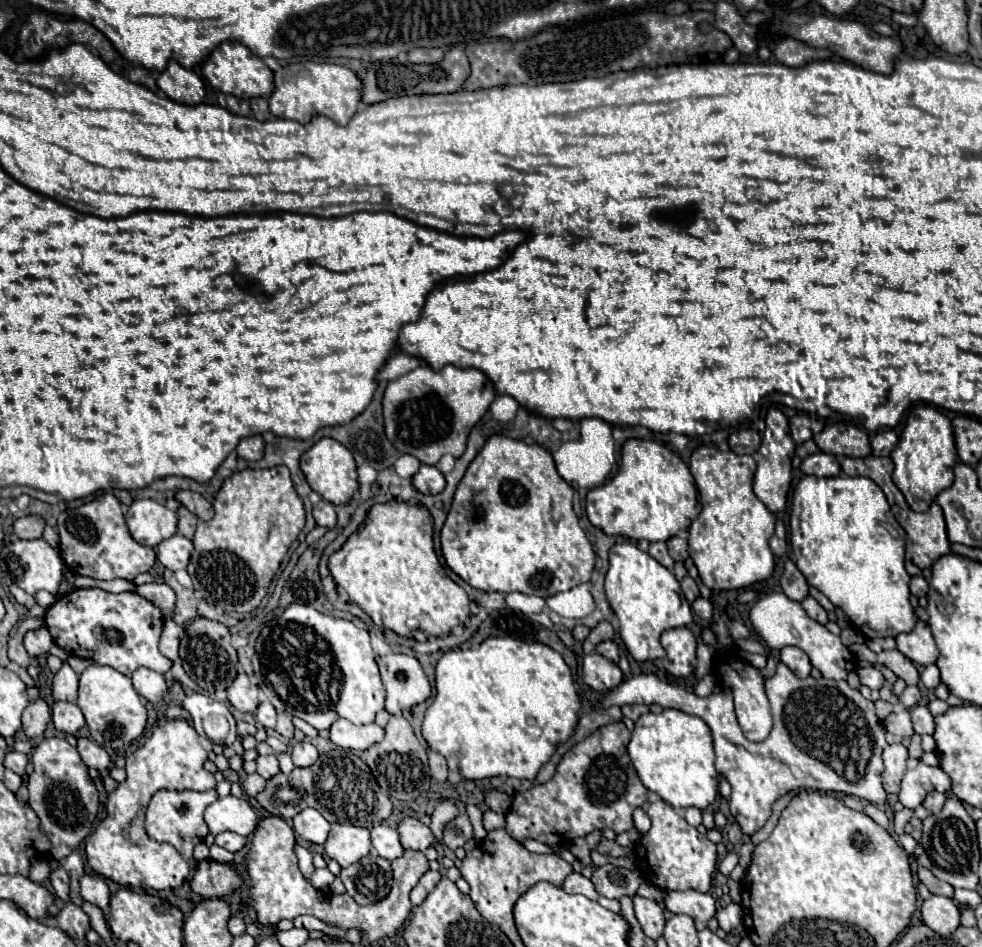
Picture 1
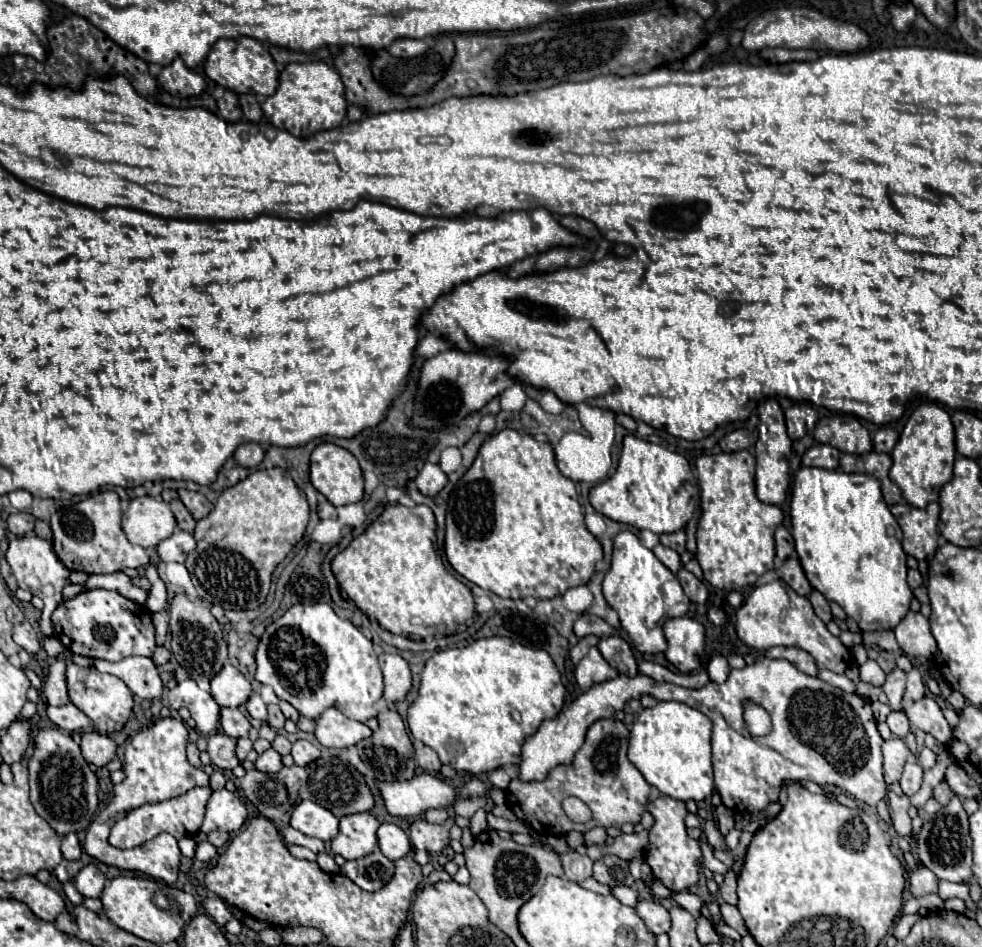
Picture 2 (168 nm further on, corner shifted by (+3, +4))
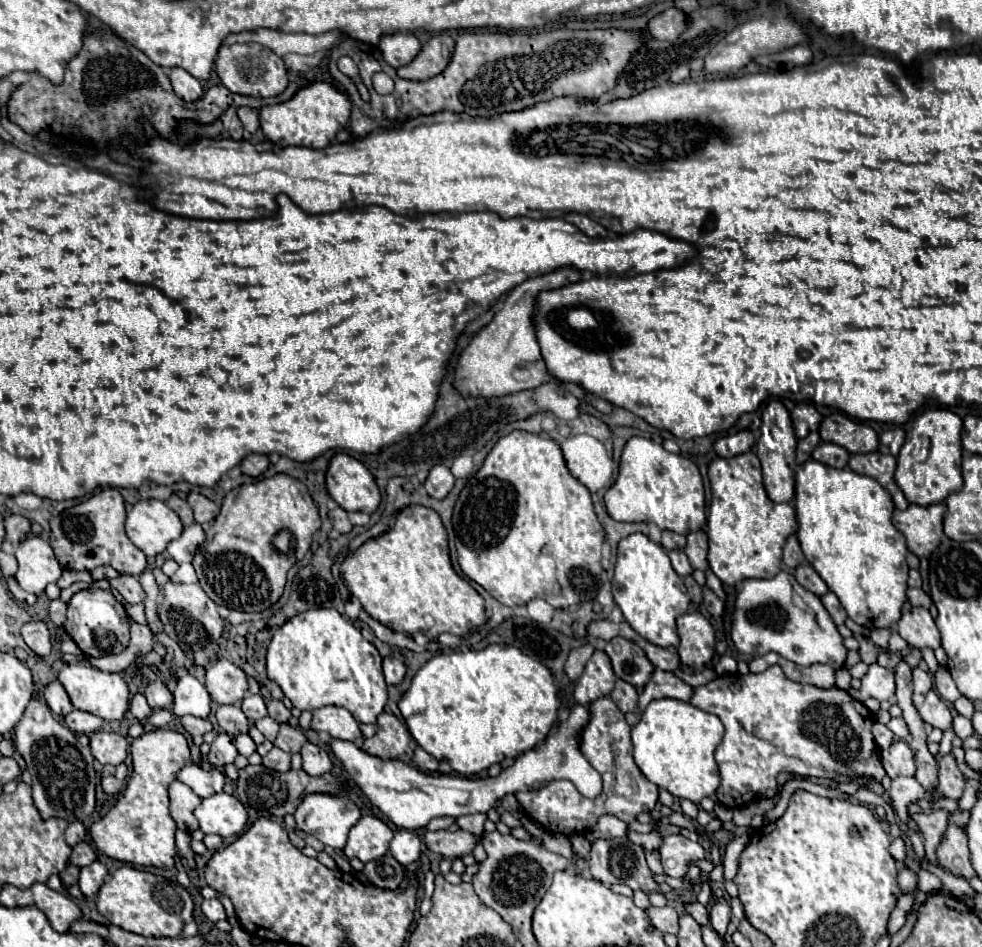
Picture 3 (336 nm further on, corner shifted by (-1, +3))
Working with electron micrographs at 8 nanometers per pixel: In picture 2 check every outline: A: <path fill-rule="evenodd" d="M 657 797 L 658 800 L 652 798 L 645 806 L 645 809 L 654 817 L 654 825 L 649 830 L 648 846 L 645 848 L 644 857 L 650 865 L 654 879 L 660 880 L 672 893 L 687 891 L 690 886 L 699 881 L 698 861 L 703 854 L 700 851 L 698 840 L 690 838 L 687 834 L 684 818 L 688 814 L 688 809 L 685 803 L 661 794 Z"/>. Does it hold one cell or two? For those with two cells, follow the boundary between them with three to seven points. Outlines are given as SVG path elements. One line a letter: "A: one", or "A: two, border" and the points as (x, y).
A: one

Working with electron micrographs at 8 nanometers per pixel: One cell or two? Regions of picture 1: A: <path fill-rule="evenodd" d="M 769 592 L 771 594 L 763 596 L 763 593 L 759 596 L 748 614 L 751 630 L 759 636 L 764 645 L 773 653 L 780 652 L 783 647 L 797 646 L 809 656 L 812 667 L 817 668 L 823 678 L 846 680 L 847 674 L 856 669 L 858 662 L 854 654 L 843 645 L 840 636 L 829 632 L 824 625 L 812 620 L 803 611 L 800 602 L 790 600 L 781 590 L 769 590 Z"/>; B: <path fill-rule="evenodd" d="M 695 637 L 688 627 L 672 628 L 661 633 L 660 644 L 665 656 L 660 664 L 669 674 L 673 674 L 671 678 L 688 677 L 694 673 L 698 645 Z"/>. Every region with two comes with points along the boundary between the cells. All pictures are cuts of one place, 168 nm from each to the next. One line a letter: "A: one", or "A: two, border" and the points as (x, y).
A: one
B: one

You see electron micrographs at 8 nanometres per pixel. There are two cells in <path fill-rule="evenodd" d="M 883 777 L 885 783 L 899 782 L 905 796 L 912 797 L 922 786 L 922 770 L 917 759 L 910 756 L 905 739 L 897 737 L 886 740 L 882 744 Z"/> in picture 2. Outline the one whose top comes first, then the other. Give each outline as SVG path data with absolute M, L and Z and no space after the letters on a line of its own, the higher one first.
M893 737L891 740L884 741L882 744L882 756L885 783L899 782L904 765L911 757L905 739Z
M910 757L909 761L906 761L902 777L900 777L899 785L905 796L912 797L912 795L918 792L918 788L922 786L922 776L924 776L925 770L922 770L921 765L917 759Z

